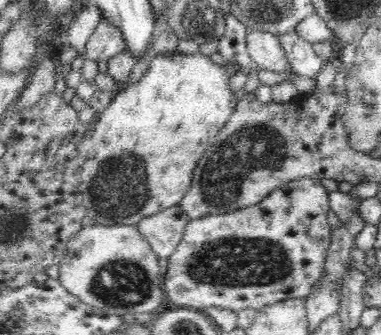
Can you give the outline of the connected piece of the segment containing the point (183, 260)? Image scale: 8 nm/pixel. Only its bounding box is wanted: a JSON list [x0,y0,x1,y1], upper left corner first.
[164,178,331,314]

